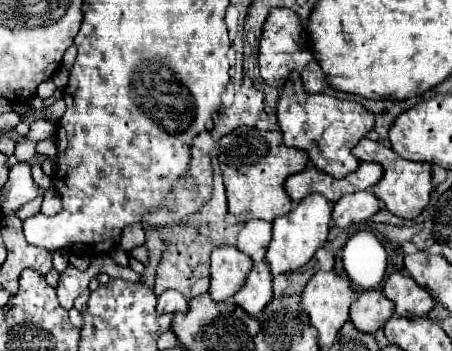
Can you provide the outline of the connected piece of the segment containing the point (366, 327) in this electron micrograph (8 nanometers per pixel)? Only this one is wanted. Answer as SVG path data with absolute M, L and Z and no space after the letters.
M365 290L351 304L351 322L359 332L375 334L393 316L393 302L379 290Z

